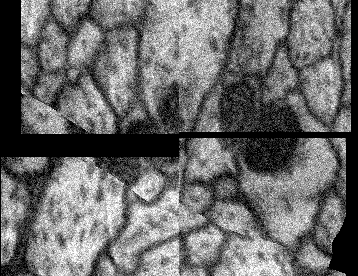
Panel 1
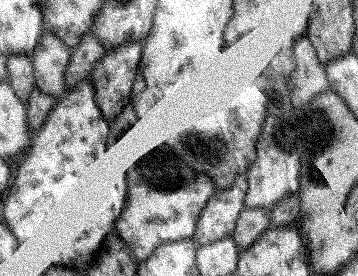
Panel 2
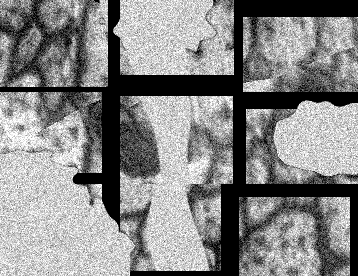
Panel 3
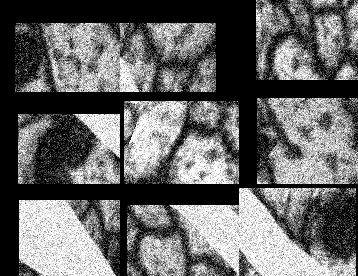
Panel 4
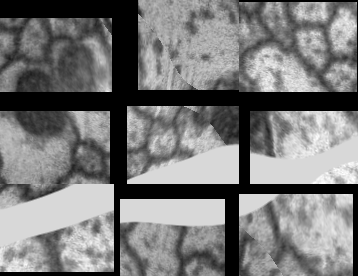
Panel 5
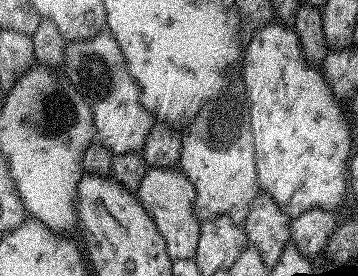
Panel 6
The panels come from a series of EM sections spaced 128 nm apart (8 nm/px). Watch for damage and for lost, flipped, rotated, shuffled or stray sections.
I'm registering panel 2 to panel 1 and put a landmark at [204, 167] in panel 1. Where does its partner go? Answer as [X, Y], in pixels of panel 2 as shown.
[268, 195]

